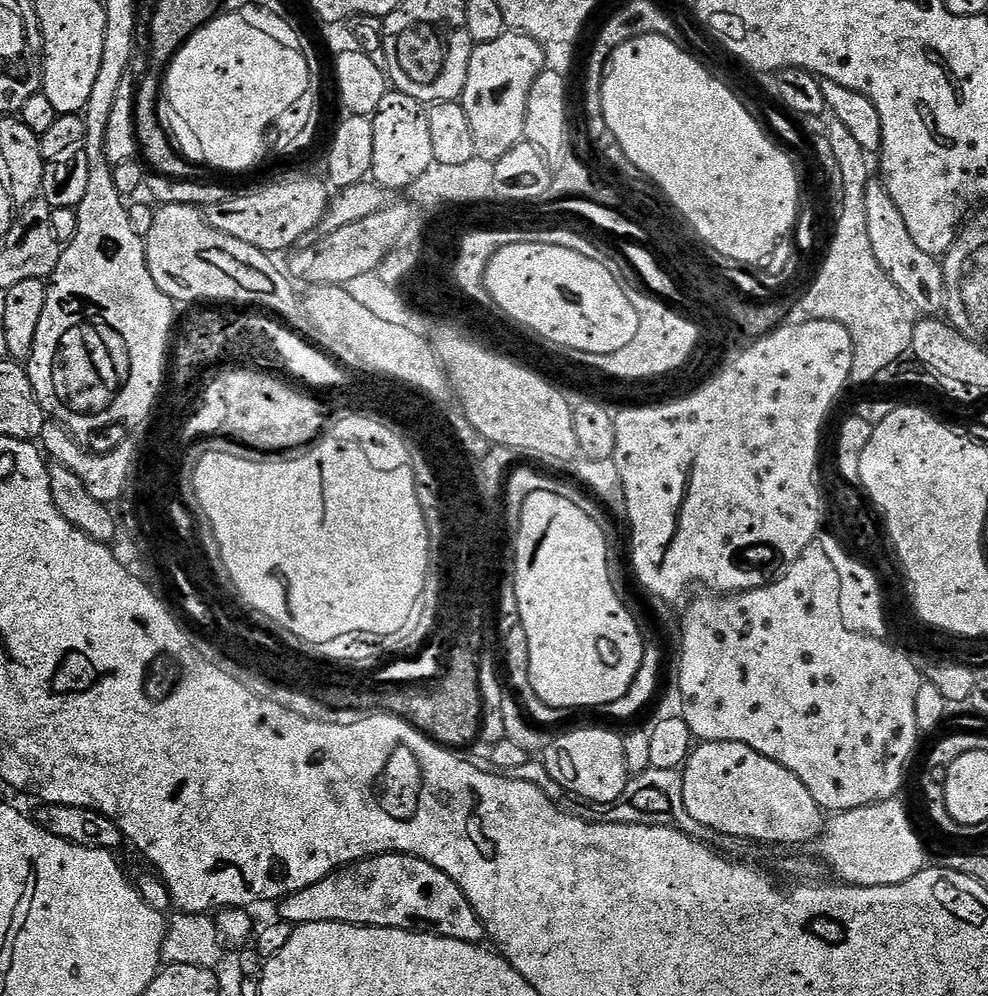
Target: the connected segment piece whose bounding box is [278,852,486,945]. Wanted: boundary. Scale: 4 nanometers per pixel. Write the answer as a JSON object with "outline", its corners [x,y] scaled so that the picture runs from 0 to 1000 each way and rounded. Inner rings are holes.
{"outline":[[[388,855],[385,859],[372,859],[368,863],[359,863],[340,874],[330,878],[318,890],[302,894],[282,905],[282,923],[297,930],[314,926],[342,926],[343,928],[360,928],[364,932],[402,932],[416,936],[438,936],[440,940],[460,942],[464,946],[476,946],[489,949],[492,944],[488,922],[476,910],[476,902],[468,898],[464,886],[455,882],[443,869],[431,865],[422,859],[412,859],[410,855]]]}

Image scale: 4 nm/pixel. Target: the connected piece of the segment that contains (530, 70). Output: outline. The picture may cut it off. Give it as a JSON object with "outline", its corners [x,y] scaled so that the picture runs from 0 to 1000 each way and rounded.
{"outline":[[[517,30],[510,32],[508,38],[500,38],[500,42],[479,47],[468,103],[472,118],[476,118],[480,151],[487,162],[500,163],[530,141],[536,90],[553,68],[551,52],[552,45]]]}

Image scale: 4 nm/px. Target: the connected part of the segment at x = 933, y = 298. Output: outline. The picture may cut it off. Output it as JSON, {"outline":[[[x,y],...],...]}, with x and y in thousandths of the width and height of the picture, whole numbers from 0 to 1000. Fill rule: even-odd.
{"outline":[[[881,183],[877,187],[877,231],[881,234],[881,248],[885,251],[885,259],[889,259],[889,267],[893,267],[901,283],[913,291],[928,314],[950,314],[955,308],[955,270],[952,262],[937,255],[937,251],[931,250],[925,239],[921,239],[921,231],[917,231],[917,223],[894,183]]]}

